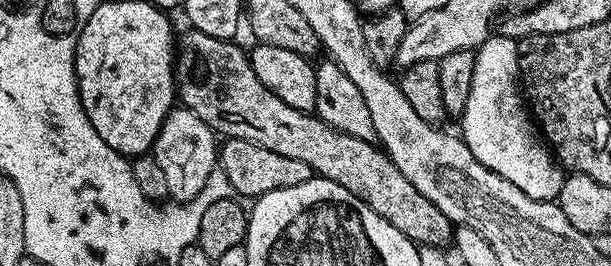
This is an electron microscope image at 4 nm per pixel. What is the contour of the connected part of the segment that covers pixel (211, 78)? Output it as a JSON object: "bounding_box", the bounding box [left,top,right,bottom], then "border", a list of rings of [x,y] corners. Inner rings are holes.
{"bounding_box":[176,28,455,247],"border":[[[187,28],[186,34],[179,36],[176,41],[176,97],[185,108],[200,115],[204,123],[214,130],[215,134],[223,138],[235,137],[251,141],[260,148],[267,148],[268,151],[276,152],[278,155],[287,156],[289,159],[298,160],[311,166],[313,172],[319,177],[328,179],[332,183],[340,183],[344,191],[352,191],[356,199],[360,199],[380,219],[388,219],[396,231],[400,231],[415,245],[435,245],[446,247],[451,244],[455,226],[446,218],[444,211],[436,207],[408,179],[404,179],[404,171],[392,163],[392,159],[375,142],[356,139],[339,129],[333,129],[328,123],[324,123],[314,113],[296,111],[296,107],[288,107],[284,99],[272,95],[260,79],[256,79],[256,71],[252,71],[247,50],[241,49],[234,41],[224,39],[212,39],[212,35],[204,35],[200,31]]]}

